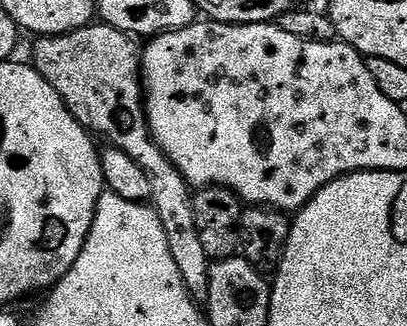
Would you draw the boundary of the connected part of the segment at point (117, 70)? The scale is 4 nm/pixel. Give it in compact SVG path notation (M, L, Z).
M94 21L88 27L80 27L68 31L65 35L47 35L36 40L33 47L32 66L59 93L59 97L69 106L70 113L80 121L94 136L102 135L108 146L123 149L143 173L147 173L147 182L151 184L151 206L163 221L163 233L167 233L167 245L171 248L171 258L183 277L183 285L187 285L187 293L198 305L209 301L209 269L211 260L203 245L199 242L199 229L195 229L195 213L193 212L193 195L185 178L175 169L175 165L162 153L159 145L149 132L149 123L145 119L145 100L141 82L141 51L134 40L124 31L109 26L104 21Z

